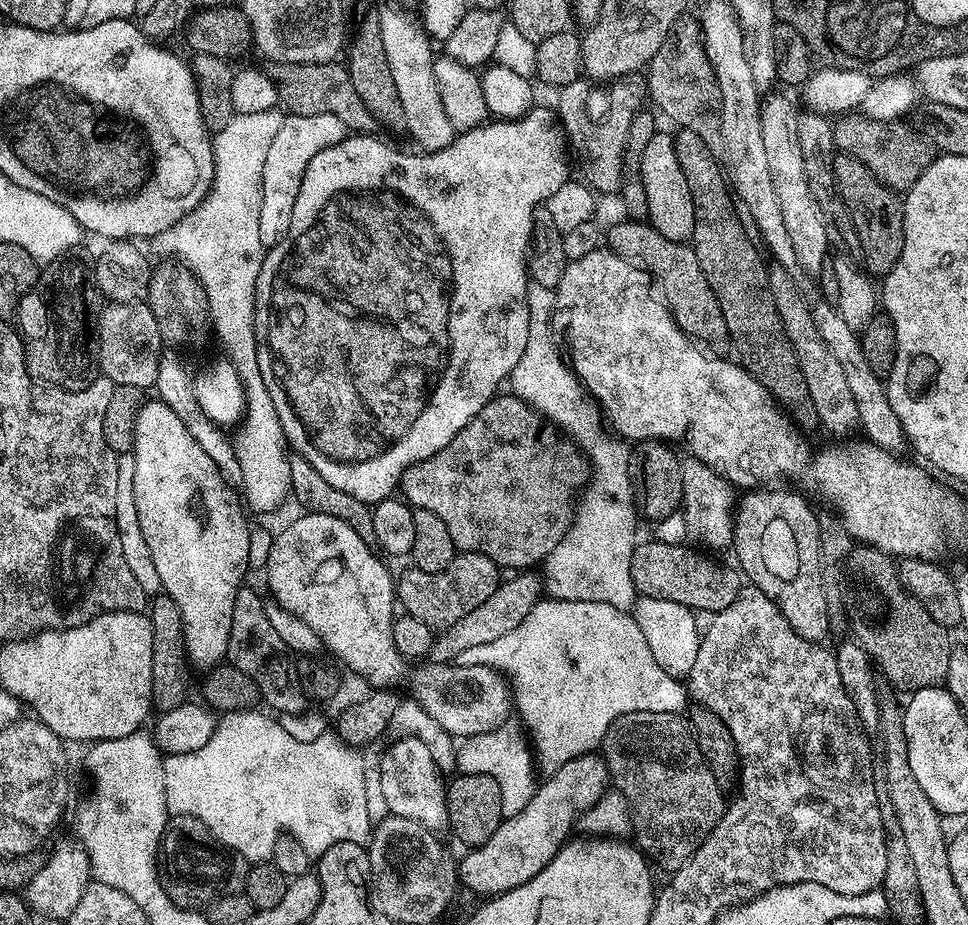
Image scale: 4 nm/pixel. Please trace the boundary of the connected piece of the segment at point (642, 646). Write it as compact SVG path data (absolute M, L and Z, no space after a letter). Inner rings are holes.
M542 598L510 634L502 634L495 642L462 650L459 663L493 668L504 677L515 715L526 729L535 767L539 771L541 768L545 777L554 775L572 759L595 753L601 747L606 730L622 714L683 713L690 704L685 685L662 670L650 654L649 643L638 630L635 618L627 611L602 602Z

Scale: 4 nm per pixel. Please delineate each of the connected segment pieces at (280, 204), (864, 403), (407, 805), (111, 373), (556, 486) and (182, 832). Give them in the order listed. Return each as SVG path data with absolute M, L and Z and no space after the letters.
M306 114L305 116L284 116L274 142L270 142L270 151L266 153L266 162L262 166L262 210L258 210L258 238L267 250L272 248L290 230L290 218L294 215L294 201L298 199L298 189L302 187L302 178L306 178L306 166L314 159L314 154L342 142L350 129L334 114Z
M818 302L812 304L812 317L814 318L814 326L818 326L818 334L822 334L822 342L826 342L826 346L830 346L830 354L834 354L834 358L838 358L838 362L842 362L842 371L846 373L846 383L850 385L850 394L854 394L854 402L858 406L858 424L869 441L878 444L889 450L900 450L905 447L904 431L902 430L902 422L898 422L898 414L894 414L894 410L888 401L888 389L885 381L878 375L874 374L874 370L870 370L870 362L866 362L864 351L860 345L860 336L850 330L850 326L846 326L846 322L842 322L839 312L828 302Z
M416 736L396 738L391 742L388 753L378 763L389 813L419 820L425 826L436 826L439 820L441 823L442 814L446 813L445 777L430 756L425 742L420 742Z
M105 303L98 313L96 337L100 372L109 376L113 384L138 386L141 390L151 389L155 385L162 355L162 341L158 322L147 303Z
M511 394L493 396L490 402L486 402L486 406L482 406L482 410L478 410L478 414L474 414L474 418L470 418L470 422L466 422L466 426L462 426L462 430L458 430L458 434L454 434L454 438L450 438L450 442L446 442L446 446L442 446L442 450L438 450L438 454L430 454L430 458L422 462L414 462L414 466L410 466L404 472L404 477L400 479L398 485L399 491L401 493L404 491L403 499L413 508L431 510L432 513L438 514L438 518L446 522L446 530L450 530L450 538L454 538L457 553L477 552L490 558L500 568L535 569L537 565L546 560L551 551L562 541L563 536L567 534L574 515L574 497L585 487L586 477L590 472L587 460L567 439L544 440L543 434L540 433L540 424L542 425L540 413L535 412L525 400L519 400L517 396Z
M173 815L164 830L161 840L162 878L168 894L181 906L209 903L222 895L243 891L248 877L250 862L244 856L229 853L229 858L220 854L220 844L201 819L193 815Z

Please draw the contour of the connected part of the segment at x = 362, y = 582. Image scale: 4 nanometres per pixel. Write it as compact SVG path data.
M312 512L300 514L300 517L298 517L293 524L286 525L285 528L277 534L276 541L268 548L268 588L272 591L273 598L276 599L274 600L275 603L295 618L306 622L306 624L310 626L310 629L314 630L315 634L318 634L325 649L327 649L329 653L332 651L354 675L361 676L364 680L369 680L369 682L372 683L371 687L373 689L396 690L399 689L400 671L403 670L404 664L406 665L406 658L394 646L394 634L392 633L392 622L394 619L394 611L392 612L392 604L394 608L394 576L388 573L388 568L383 562L385 563L373 550L373 547L365 543L342 518L331 516L330 514Z

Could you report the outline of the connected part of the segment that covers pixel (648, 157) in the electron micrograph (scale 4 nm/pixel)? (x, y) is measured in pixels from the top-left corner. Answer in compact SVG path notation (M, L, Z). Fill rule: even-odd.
M657 130L654 138L650 138L646 150L642 150L640 173L642 186L646 190L647 223L651 224L654 230L658 230L662 238L670 238L670 242L691 241L694 234L694 198L690 194L686 174L682 174L678 154L674 154L674 142L669 133Z

